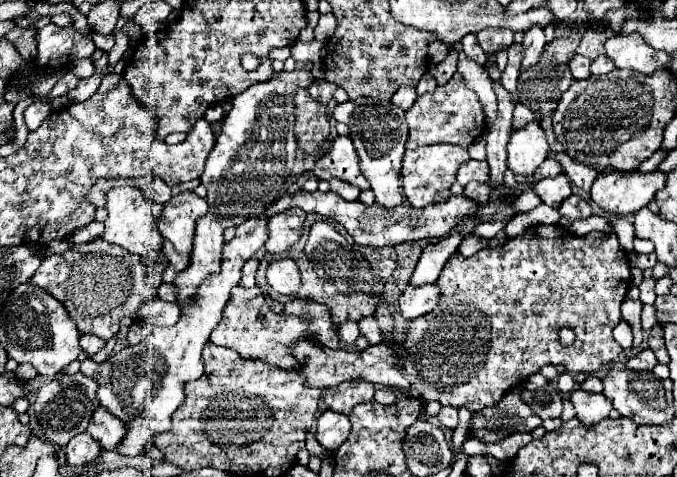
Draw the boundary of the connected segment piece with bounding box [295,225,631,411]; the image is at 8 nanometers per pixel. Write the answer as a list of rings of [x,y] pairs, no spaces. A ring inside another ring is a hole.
[[[533,225],[495,249],[487,247],[473,257],[463,257],[461,253],[451,255],[437,279],[437,287],[441,295],[435,311],[413,319],[405,329],[401,345],[407,349],[407,361],[401,365],[387,341],[355,353],[335,351],[315,341],[299,341],[299,345],[295,345],[295,357],[301,361],[301,369],[297,369],[299,375],[307,379],[307,385],[319,389],[363,379],[373,385],[413,391],[425,401],[481,411],[487,405],[495,405],[503,393],[519,387],[529,375],[539,373],[543,365],[565,365],[565,369],[573,373],[593,373],[601,365],[615,361],[623,351],[613,339],[613,329],[623,319],[621,303],[631,287],[631,265],[615,233],[607,235],[595,231],[577,237],[561,225]],[[561,327],[575,333],[571,347],[559,343]]]

